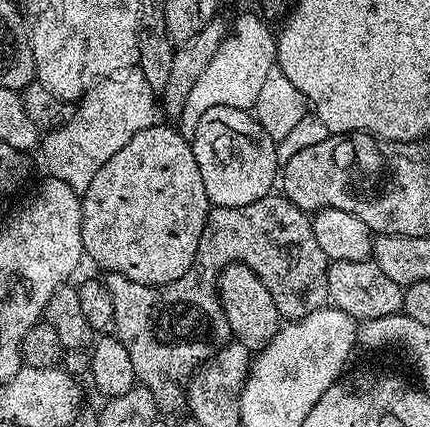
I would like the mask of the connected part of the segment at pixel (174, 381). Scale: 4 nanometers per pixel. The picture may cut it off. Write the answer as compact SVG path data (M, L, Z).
M271 195L256 199L256 203L248 203L244 207L211 208L192 267L188 267L188 271L184 271L184 275L180 275L180 279L172 283L141 285L119 273L106 273L104 280L112 295L112 303L116 306L113 332L120 339L120 343L124 343L128 355L132 358L132 371L136 371L138 376L137 384L152 391L159 410L183 408L186 400L184 386L189 382L194 370L209 361L232 337L228 319L218 301L216 288L220 271L226 265L247 265L252 271L256 271L264 287L268 287L274 297L279 318L298 321L304 315L312 315L312 311L327 304L327 264L328 259L324 251L320 251L320 243L316 243L312 220L306 210L296 207L284 195Z

